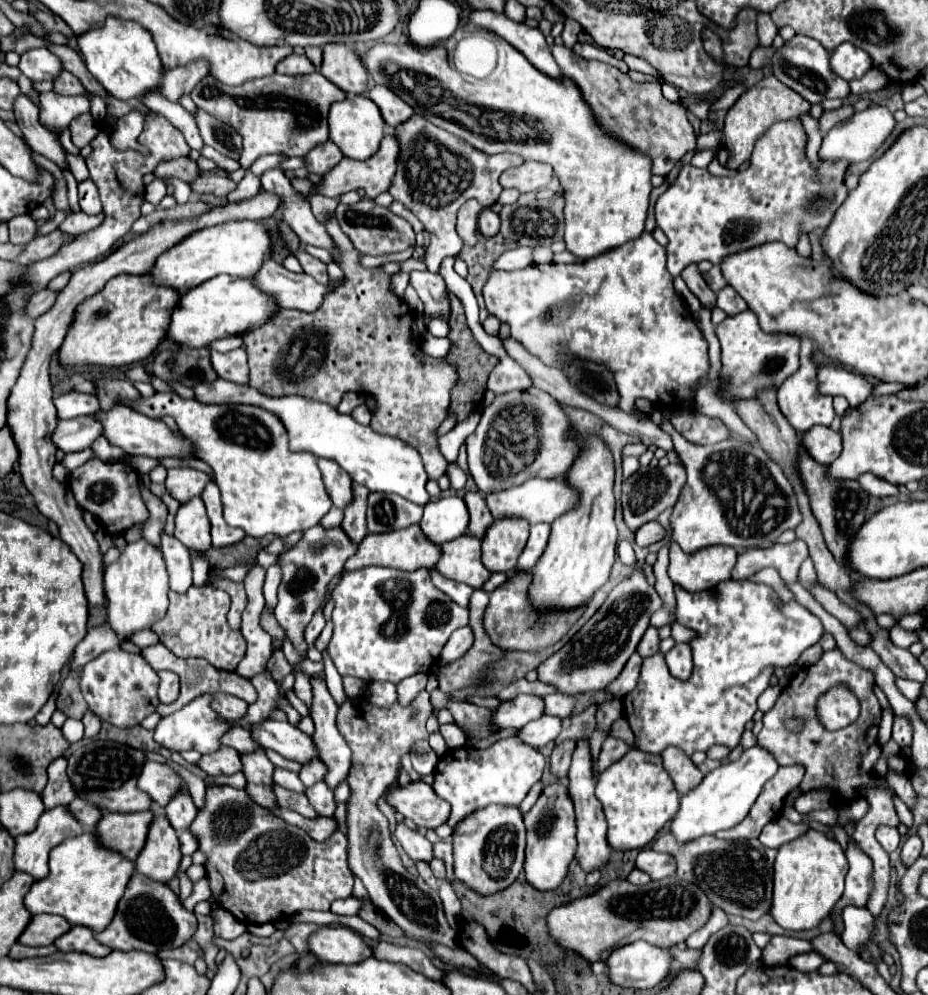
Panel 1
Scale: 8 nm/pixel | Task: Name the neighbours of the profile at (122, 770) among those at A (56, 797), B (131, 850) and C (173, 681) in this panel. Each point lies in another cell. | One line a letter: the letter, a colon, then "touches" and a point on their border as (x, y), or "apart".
A: touches (69, 778)
B: touches (128, 812)
C: apart

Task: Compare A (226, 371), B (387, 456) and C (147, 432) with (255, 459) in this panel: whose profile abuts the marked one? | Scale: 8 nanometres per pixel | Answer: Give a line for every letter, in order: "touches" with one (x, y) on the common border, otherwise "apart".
A: apart
B: touches (263, 410)
C: touches (140, 412)

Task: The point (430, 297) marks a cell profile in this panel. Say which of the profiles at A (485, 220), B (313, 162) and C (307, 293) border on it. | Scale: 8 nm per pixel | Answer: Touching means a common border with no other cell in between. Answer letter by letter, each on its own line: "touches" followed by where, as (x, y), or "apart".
A: apart
B: apart
C: apart

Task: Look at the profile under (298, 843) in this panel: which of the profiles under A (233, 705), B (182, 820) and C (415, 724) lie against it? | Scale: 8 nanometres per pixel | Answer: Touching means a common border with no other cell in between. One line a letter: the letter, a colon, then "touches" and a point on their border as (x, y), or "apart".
A: apart
B: touches (193, 820)
C: touches (346, 857)

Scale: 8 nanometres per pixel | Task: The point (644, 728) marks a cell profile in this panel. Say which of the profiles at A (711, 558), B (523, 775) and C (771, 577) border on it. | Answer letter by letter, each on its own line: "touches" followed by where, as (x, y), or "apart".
A: touches (700, 590)
B: apart
C: touches (771, 588)

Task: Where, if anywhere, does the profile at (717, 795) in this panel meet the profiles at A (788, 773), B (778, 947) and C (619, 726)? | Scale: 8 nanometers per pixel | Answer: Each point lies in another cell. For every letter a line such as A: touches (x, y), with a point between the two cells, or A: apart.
A: touches (752, 806)
B: apart
C: apart

